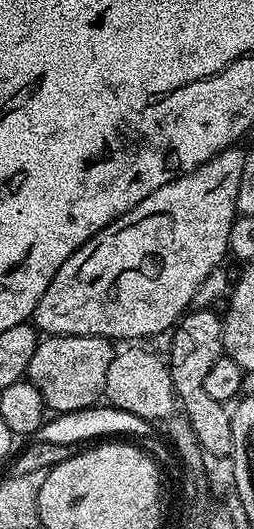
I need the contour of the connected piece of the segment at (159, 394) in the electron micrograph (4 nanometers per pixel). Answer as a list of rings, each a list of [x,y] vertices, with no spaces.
[[[126,346],[119,349],[108,366],[103,395],[109,405],[126,412],[136,414],[151,422],[169,419],[176,410],[177,397],[171,382],[167,361],[154,353],[142,349],[142,346]]]

